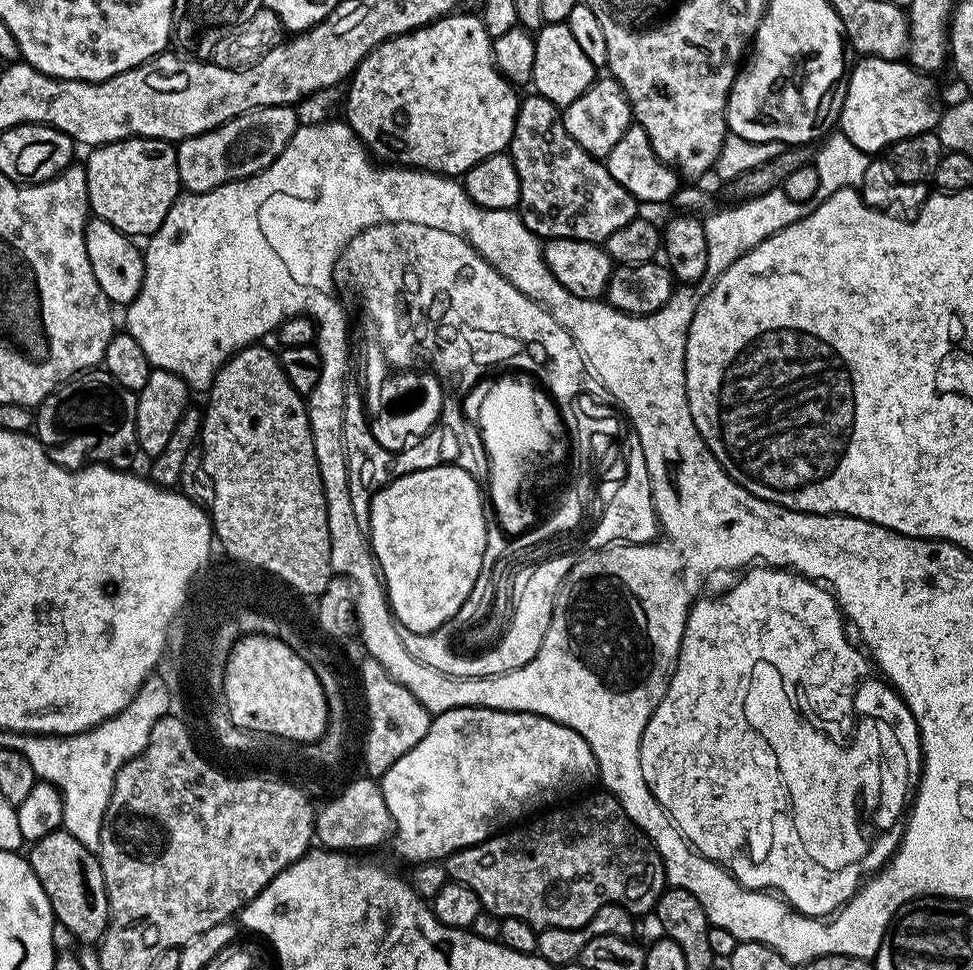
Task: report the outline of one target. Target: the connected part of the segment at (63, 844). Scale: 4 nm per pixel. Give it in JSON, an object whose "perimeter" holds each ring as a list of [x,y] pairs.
{"perimeter":[[[63,830],[38,838],[28,849],[28,865],[34,870],[38,882],[42,882],[42,890],[46,890],[55,923],[59,927],[61,924],[74,939],[81,940],[81,945],[95,945],[104,937],[108,925],[108,895],[97,853],[82,846],[74,834]]]}

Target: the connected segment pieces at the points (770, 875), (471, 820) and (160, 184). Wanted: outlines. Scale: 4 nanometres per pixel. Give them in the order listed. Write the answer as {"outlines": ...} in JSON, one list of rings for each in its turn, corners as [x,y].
{"outlines":[[[[752,566],[749,567],[743,575],[744,574],[745,576],[733,586],[732,593],[725,598],[724,604],[719,604],[716,600],[704,600],[705,598],[700,598],[697,599],[696,603],[693,604],[692,609],[688,612],[686,626],[684,627],[684,633],[682,634],[682,642],[680,643],[680,653],[676,659],[676,669],[670,678],[668,689],[662,698],[662,702],[654,710],[654,714],[650,718],[650,722],[646,726],[646,730],[640,739],[640,765],[642,766],[642,778],[646,778],[646,782],[654,794],[654,798],[664,809],[666,809],[666,811],[668,811],[668,817],[671,818],[676,829],[688,839],[688,843],[692,845],[693,849],[702,853],[708,860],[713,860],[715,864],[719,864],[721,868],[726,869],[726,871],[729,872],[743,888],[775,890],[783,897],[783,899],[787,900],[789,908],[796,909],[796,911],[801,912],[804,916],[828,918],[848,903],[848,899],[859,890],[861,884],[864,883],[867,877],[879,872],[880,869],[891,860],[893,854],[896,853],[897,846],[900,844],[900,839],[904,837],[906,817],[910,811],[910,805],[914,797],[906,796],[905,801],[902,800],[902,794],[904,794],[904,786],[906,786],[904,782],[906,782],[908,766],[910,766],[910,770],[912,770],[913,774],[917,776],[922,770],[920,728],[916,724],[914,714],[910,714],[906,702],[898,695],[898,693],[896,693],[895,688],[893,688],[887,680],[877,675],[873,665],[870,663],[869,657],[865,655],[859,647],[856,649],[855,646],[848,641],[848,636],[844,633],[844,628],[846,629],[846,617],[844,613],[840,611],[840,605],[836,603],[836,597],[827,587],[786,568]]],[[[455,708],[432,716],[426,738],[384,771],[379,786],[392,815],[397,854],[404,860],[423,862],[443,861],[451,852],[481,844],[505,826],[519,821],[516,820],[519,816],[535,813],[539,804],[550,803],[556,792],[568,796],[597,780],[594,754],[586,738],[574,729],[529,712]]],[[[133,138],[102,144],[89,152],[84,169],[91,215],[110,222],[129,238],[153,236],[182,192],[175,147],[167,140]]]]}

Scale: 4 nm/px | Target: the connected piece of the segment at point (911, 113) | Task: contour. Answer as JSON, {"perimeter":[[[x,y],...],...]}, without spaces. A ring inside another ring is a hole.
{"perimeter":[[[866,56],[857,61],[845,83],[846,94],[842,100],[839,128],[841,135],[856,149],[874,156],[902,138],[935,131],[942,110],[936,102],[935,79],[931,75],[917,71],[901,59]]]}

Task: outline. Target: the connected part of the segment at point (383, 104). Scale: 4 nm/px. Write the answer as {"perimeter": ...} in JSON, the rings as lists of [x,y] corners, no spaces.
{"perimeter":[[[456,15],[442,16],[423,28],[382,42],[362,58],[352,73],[343,115],[377,161],[460,178],[482,158],[490,158],[511,145],[521,97],[516,96],[517,89],[496,69],[492,37],[483,19],[479,15]]]}

